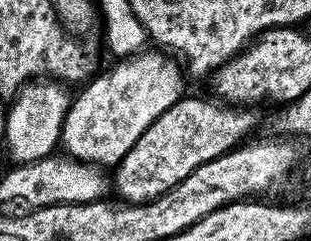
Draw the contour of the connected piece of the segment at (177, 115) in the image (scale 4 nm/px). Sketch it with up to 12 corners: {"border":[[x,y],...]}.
{"border":[[183,96],[112,174],[123,203],[156,200],[243,145],[255,111]]}

